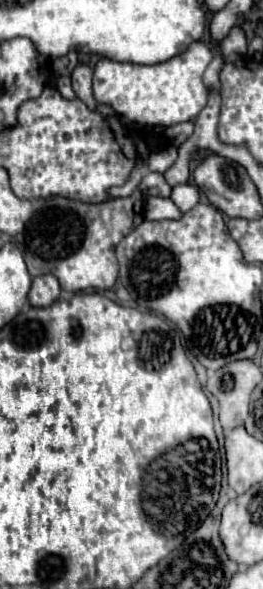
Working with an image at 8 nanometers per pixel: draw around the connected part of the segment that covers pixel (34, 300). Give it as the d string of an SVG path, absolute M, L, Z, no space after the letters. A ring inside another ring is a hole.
M44 274L44 276L36 276L32 280L32 288L30 288L30 304L32 306L50 306L60 294L60 284L54 276Z

